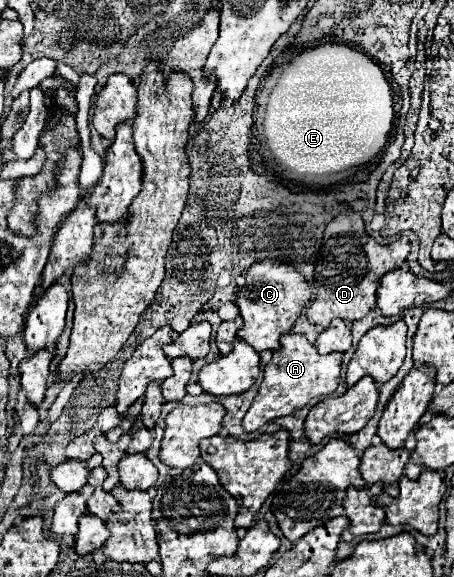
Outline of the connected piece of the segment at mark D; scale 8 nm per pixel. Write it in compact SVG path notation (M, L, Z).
M359 212L339 214L325 228L323 248L315 264L313 284L315 284L317 296L307 308L307 320L327 328L333 318L343 318L353 322L367 316L369 310L375 308L377 288L381 278L387 272L397 270L407 260L407 254L409 254L407 236L401 236L397 242L389 246L381 246L365 232L365 222Z

